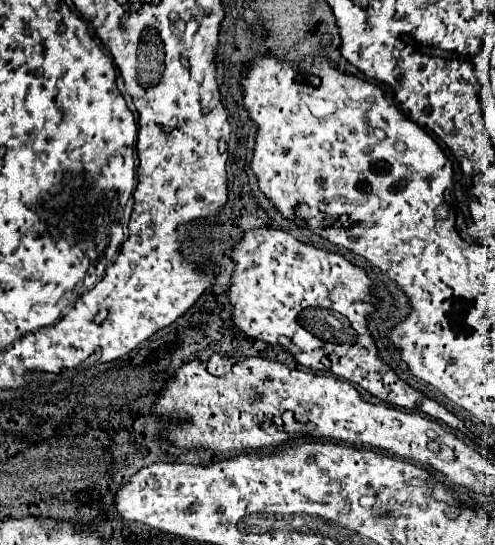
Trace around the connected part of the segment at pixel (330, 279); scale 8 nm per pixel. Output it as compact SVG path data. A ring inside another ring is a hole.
M250 229L244 233L236 249L232 251L232 261L236 263L234 275L232 275L232 287L228 293L230 303L234 305L234 325L240 327L248 337L268 341L270 345L282 345L286 351L304 367L310 367L314 371L330 371L340 379L346 379L350 383L360 385L374 397L382 399L384 403L406 407L406 409L422 409L426 415L440 419L452 429L466 431L464 422L456 415L445 409L440 403L420 397L416 389L412 389L408 383L400 381L398 375L380 359L378 347L372 339L372 333L368 329L368 315L376 311L378 299L372 295L374 283L366 275L366 271L358 265L352 265L338 253L322 251L312 245L306 245L298 239L294 239L286 231L278 229ZM322 359L328 359L328 363L322 363Z

